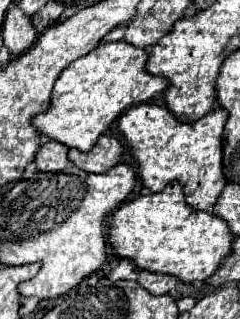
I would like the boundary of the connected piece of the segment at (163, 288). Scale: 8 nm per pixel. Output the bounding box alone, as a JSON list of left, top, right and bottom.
[137,271,177,295]

